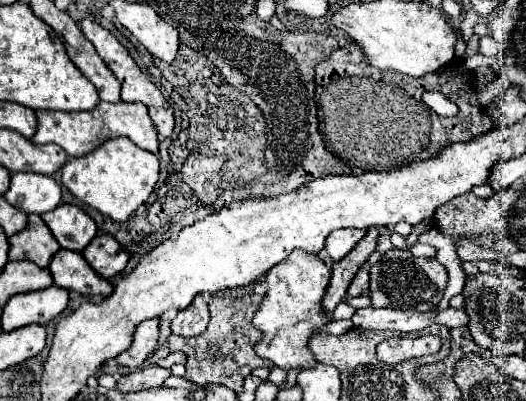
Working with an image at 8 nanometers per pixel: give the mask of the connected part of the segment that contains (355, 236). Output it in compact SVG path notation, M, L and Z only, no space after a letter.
M337 229L327 237L327 253L337 263L341 261L361 239L365 237L363 229Z

